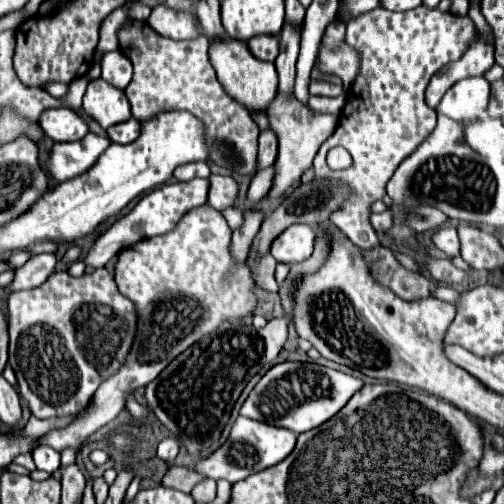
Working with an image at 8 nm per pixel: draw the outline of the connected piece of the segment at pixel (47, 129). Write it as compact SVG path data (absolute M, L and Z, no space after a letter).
M49 108L49 112L41 114L39 126L53 142L81 140L89 132L85 120L69 108Z

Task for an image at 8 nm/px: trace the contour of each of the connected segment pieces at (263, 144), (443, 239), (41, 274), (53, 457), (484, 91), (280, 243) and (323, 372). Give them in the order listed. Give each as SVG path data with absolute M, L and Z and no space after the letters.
M261 130L259 134L259 170L267 168L275 162L277 156L277 136L273 136L273 130Z
M441 226L435 236L433 242L439 250L443 250L447 256L459 256L459 238L457 238L457 230L451 226Z
M37 254L37 256L33 256L25 266L15 270L15 280L9 286L9 290L15 292L15 290L35 288L35 286L43 284L49 278L49 274L53 272L55 264L57 264L55 254Z
M49 446L35 448L33 450L33 460L35 460L35 466L39 470L45 470L49 474L53 474L59 468L59 452L53 450L53 448L49 448Z
M483 76L459 80L449 88L437 106L437 112L453 120L473 120L485 116L489 104L489 82Z
M293 224L273 240L271 254L277 262L297 264L311 256L313 240L315 240L315 232L311 226Z
M281 362L267 370L267 374L255 384L251 394L243 402L239 414L301 434L333 418L361 386L363 380L319 364Z

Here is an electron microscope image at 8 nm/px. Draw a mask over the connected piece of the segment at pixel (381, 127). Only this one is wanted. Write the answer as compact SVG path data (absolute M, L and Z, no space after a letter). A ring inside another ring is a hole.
M425 6L407 12L375 8L373 12L365 12L365 16L347 22L345 40L361 54L361 68L347 92L339 124L321 144L313 166L317 178L341 180L351 188L351 198L341 210L331 214L331 224L345 232L353 244L361 248L373 248L379 244L369 222L369 206L385 196L385 184L395 168L435 128L437 114L425 104L425 88L431 76L445 64L459 60L473 38L475 24L469 16L455 16ZM333 146L343 146L351 154L353 164L347 170L335 172L327 166L325 156Z

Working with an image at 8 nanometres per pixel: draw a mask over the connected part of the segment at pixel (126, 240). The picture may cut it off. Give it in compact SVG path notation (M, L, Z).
M193 178L189 182L171 182L171 184L163 184L155 190L151 190L149 194L145 194L137 206L123 218L119 218L103 236L97 238L97 242L93 244L93 248L87 252L87 256L83 258L83 262L87 266L93 268L101 268L105 266L113 256L117 256L117 252L129 244L135 244L143 238L149 236L157 236L157 234L165 234L169 230L175 228L175 224L179 222L179 218L189 212L191 208L197 208L201 204L205 204L207 200L207 190L209 190L209 180L203 178Z

